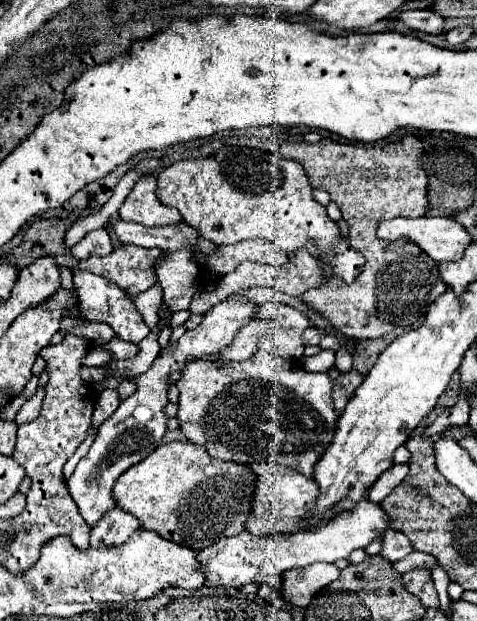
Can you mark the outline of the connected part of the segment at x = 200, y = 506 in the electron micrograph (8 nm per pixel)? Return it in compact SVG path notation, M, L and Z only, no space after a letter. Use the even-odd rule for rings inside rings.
M172 441L156 447L144 461L124 471L114 483L116 503L138 517L140 527L156 531L164 539L184 543L186 547L200 551L218 541L218 537L232 537L244 531L248 513L252 511L252 497L256 489L256 473L248 465L234 461L216 461L208 455L206 447L190 441Z

